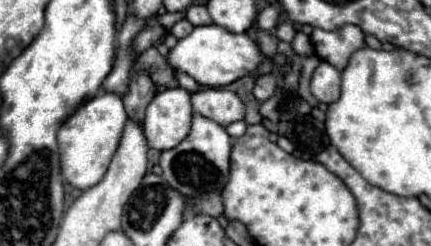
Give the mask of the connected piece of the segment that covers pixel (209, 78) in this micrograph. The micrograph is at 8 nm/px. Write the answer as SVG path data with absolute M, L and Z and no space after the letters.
M218 24L194 28L186 38L178 40L178 44L168 54L168 62L172 64L174 70L186 72L198 84L210 86L210 88L228 86L234 80L256 72L264 60L266 60L266 56L260 52L260 46L246 32L234 34Z

